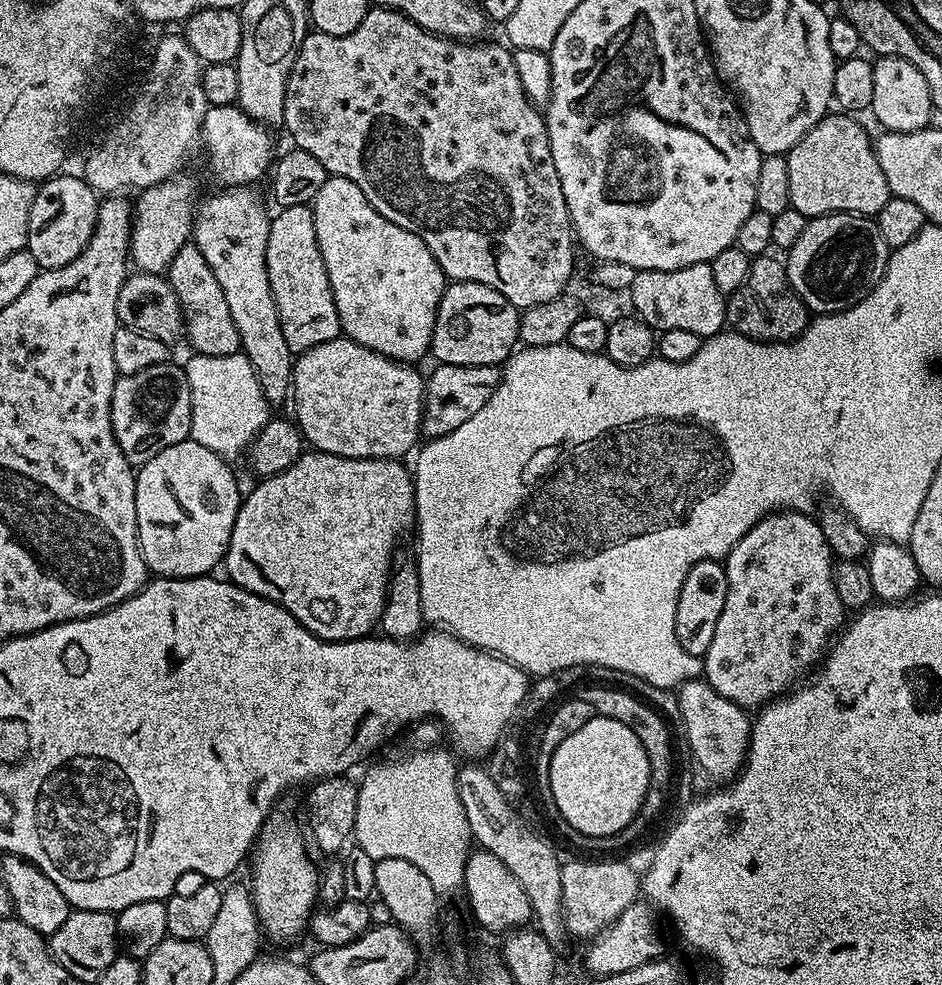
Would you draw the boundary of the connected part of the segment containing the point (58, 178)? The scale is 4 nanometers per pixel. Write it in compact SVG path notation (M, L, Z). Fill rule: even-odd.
M57 174L51 180L43 181L37 187L36 197L30 206L26 250L34 258L34 262L38 262L41 270L45 268L61 268L66 266L66 262L74 262L74 258L78 258L78 254L82 254L82 250L90 242L90 238L94 234L96 219L98 218L100 206L96 191L79 175L64 175Z

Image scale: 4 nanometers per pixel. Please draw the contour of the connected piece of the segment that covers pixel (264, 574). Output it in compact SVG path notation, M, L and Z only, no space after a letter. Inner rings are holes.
M305 450L300 453L300 457L289 466L286 470L282 470L278 474L273 476L263 477L259 481L260 485L253 490L252 493L243 497L240 509L238 510L238 518L234 522L234 530L230 534L230 542L228 543L228 549L224 555L222 561L222 568L225 568L227 579L236 584L240 588L245 588L247 592L253 592L258 594L262 598L266 598L270 602L274 602L278 606L282 606L289 612L294 619L302 626L306 626L306 630L310 630L318 638L323 640L361 640L363 636L369 635L379 625L380 616L384 613L384 607L386 606L386 598L388 597L388 581L390 579L390 573L392 570L392 561L397 555L398 549L396 549L396 543L407 534L408 531L413 531L416 522L416 485L414 483L413 473L404 465L404 462L400 460L383 460L382 458L342 458L341 456L335 456L334 454L326 454L325 452L317 452L315 450Z

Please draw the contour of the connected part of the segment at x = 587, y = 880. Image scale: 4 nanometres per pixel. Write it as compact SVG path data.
M592 858L588 860L572 860L561 867L562 874L562 902L564 903L564 925L569 933L576 936L591 938L599 935L604 929L610 927L631 904L637 903L638 893L642 888L642 880L628 864L616 860L620 858Z

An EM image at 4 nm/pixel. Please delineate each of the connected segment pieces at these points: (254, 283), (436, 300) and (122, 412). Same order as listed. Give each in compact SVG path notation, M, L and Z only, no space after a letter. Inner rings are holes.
M228 186L216 190L213 196L199 201L194 212L194 243L202 250L202 258L214 270L222 294L226 294L226 306L230 306L230 318L238 326L238 338L244 357L254 366L262 394L269 405L288 404L292 391L292 365L294 353L286 346L282 334L282 322L278 318L278 306L274 306L274 294L270 290L270 278L266 274L266 238L270 238L270 212L264 209L257 189L252 186Z
M329 176L310 207L314 214L314 234L318 234L318 250L322 250L322 262L326 262L326 278L330 278L334 306L338 310L341 333L347 339L402 364L412 364L423 356L427 357L432 347L434 318L446 287L446 277L434 254L426 250L426 242L422 242L418 234L410 234L410 230L402 230L402 226L382 218L350 178Z
M169 362L138 370L138 374L117 375L112 395L112 429L122 454L133 466L150 462L150 458L166 450L166 446L174 446L189 439L192 435L192 403L187 371L181 365L179 368L175 362Z

